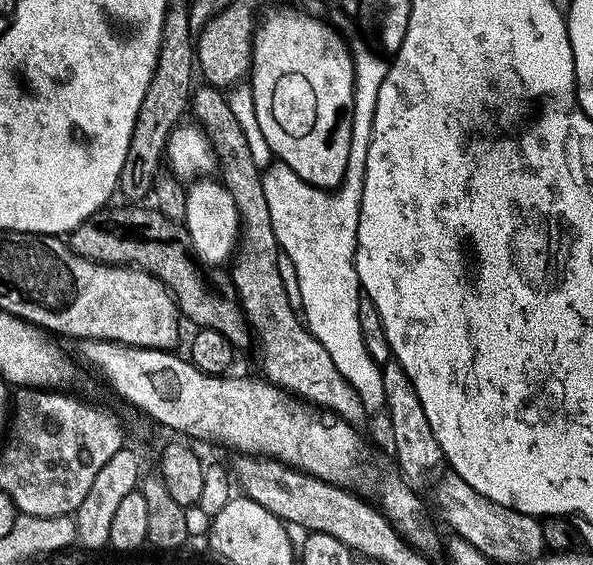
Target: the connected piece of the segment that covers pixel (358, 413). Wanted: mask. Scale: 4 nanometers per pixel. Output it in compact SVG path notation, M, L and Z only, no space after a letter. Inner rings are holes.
M197 87L190 97L190 112L196 115L195 123L207 137L218 168L220 164L219 179L230 198L234 198L234 206L238 210L238 243L230 260L232 284L236 287L234 295L244 311L249 329L254 330L255 339L256 336L260 339L260 352L264 355L263 375L268 383L291 392L293 396L336 412L346 421L357 422L366 416L366 409L346 378L338 374L330 354L326 354L326 346L322 346L316 335L308 331L297 309L296 312L292 309L292 300L280 273L282 249L276 240L274 226L270 222L270 206L266 206L266 194L262 190L262 168L252 157L248 136L225 93L214 87L201 87Z

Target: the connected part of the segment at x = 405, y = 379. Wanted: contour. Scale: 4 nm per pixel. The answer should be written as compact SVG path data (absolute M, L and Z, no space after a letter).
M390 358L382 366L382 382L386 413L388 412L388 420L392 423L392 448L396 451L395 463L405 477L424 476L442 460L438 438L434 438L434 430L430 430L426 410L422 410L422 402L418 402L418 394L414 390L412 379L404 373L402 366L395 358Z

